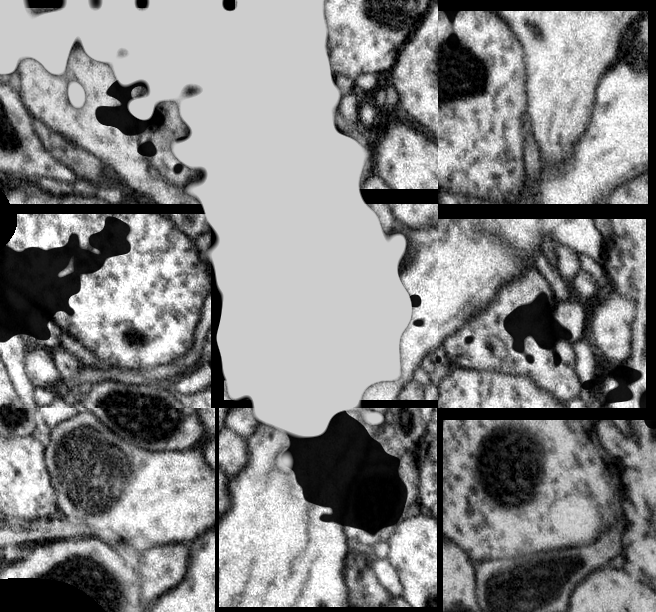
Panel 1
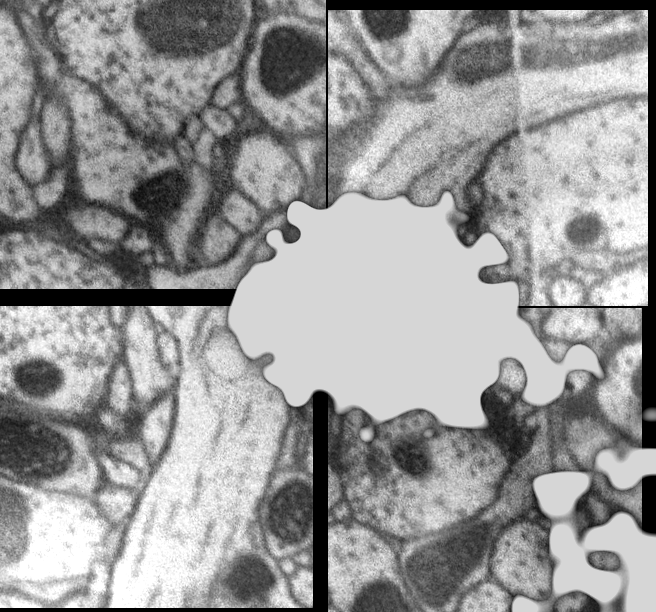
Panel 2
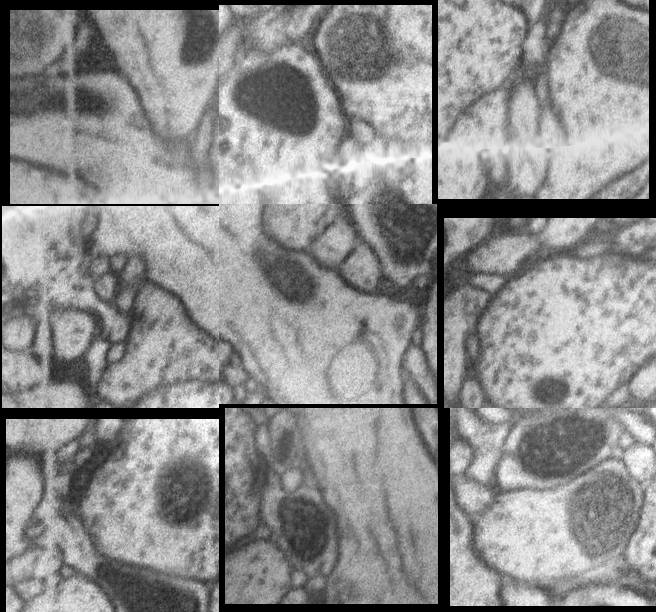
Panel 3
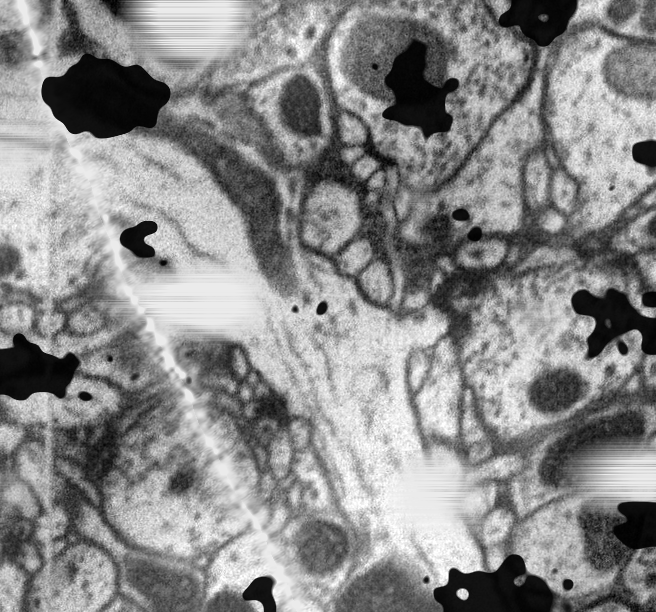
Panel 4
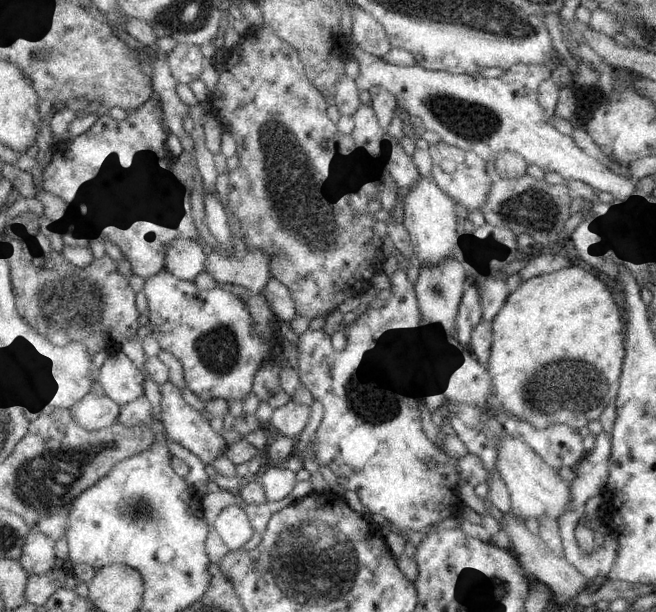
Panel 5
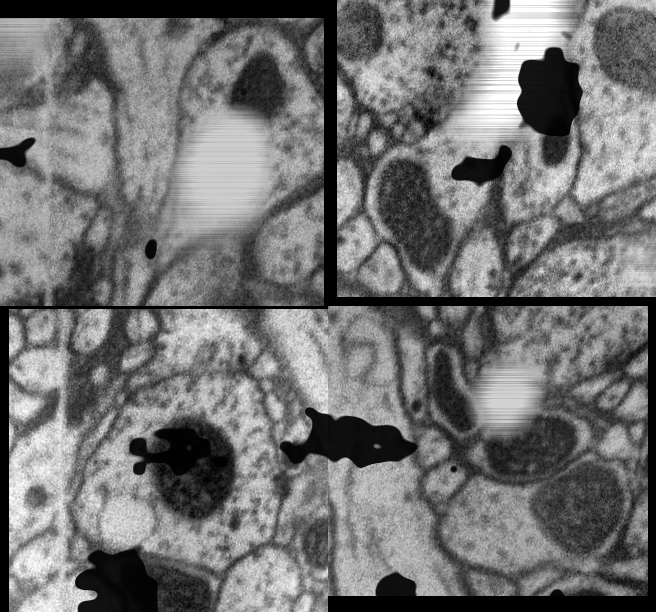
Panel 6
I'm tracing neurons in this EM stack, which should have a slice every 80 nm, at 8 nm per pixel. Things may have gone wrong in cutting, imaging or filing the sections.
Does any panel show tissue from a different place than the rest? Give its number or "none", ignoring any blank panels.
5

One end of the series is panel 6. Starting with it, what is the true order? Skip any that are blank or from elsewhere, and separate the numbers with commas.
6, 1, 3, 2, 4

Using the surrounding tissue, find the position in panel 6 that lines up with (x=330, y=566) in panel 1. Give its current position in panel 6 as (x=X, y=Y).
(x=340, y=588)

